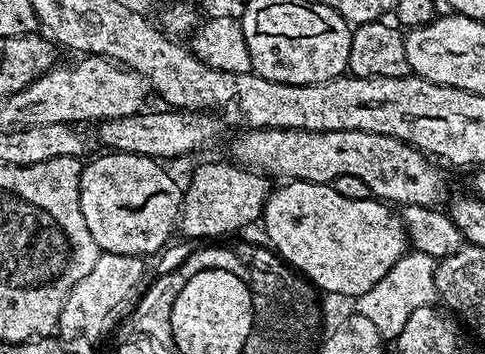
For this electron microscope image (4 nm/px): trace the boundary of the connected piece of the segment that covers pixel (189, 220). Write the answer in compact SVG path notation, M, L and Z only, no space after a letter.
M204 161L193 171L188 185L186 181L184 202L180 208L179 236L224 237L227 233L246 228L251 221L261 220L270 192L269 178L228 161Z

